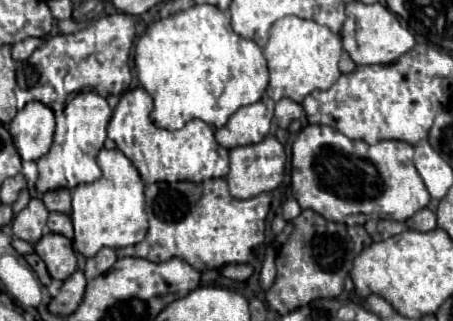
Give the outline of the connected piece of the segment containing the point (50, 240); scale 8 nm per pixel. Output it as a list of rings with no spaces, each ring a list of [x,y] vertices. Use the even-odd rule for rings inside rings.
[[[47,233],[35,245],[35,253],[45,261],[51,279],[67,279],[77,269],[77,259],[71,241],[57,233]]]

